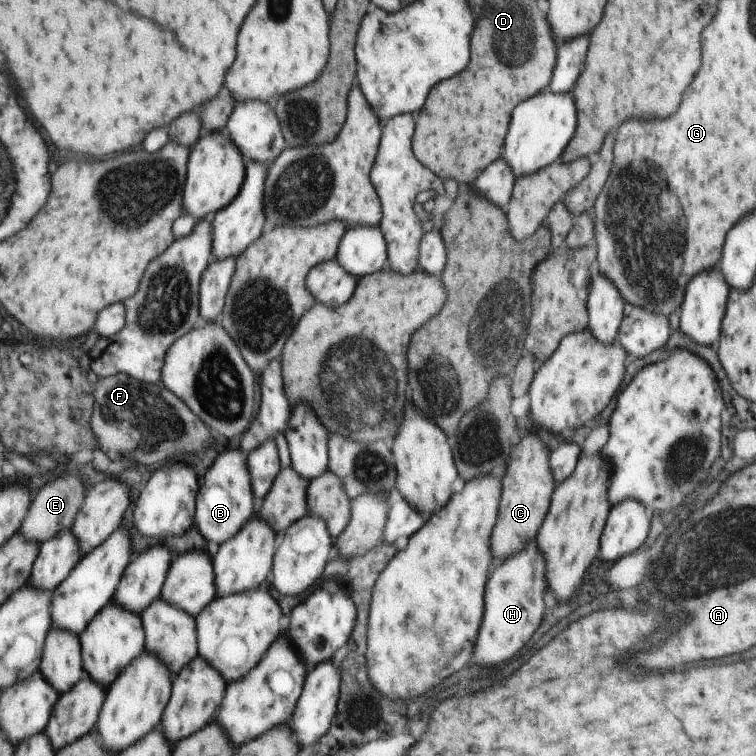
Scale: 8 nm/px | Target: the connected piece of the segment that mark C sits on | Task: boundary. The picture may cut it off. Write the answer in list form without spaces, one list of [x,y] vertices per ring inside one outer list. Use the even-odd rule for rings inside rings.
[[[525,435],[515,443],[511,458],[501,470],[502,494],[499,503],[498,522],[495,523],[491,535],[491,552],[495,558],[503,562],[505,558],[521,552],[529,540],[535,539],[535,534],[542,526],[541,520],[545,518],[549,496],[553,490],[554,474],[547,466],[547,450],[539,442],[537,436]]]

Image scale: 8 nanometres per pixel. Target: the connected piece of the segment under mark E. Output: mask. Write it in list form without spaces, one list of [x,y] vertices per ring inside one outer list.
[[[67,476],[62,478],[55,478],[55,480],[46,483],[44,486],[36,490],[33,504],[29,509],[27,518],[21,525],[21,532],[25,536],[25,540],[33,540],[39,542],[41,545],[51,538],[55,538],[59,532],[69,530],[75,524],[77,515],[81,512],[84,505],[85,497],[87,496],[88,489],[81,478],[77,476]]]

